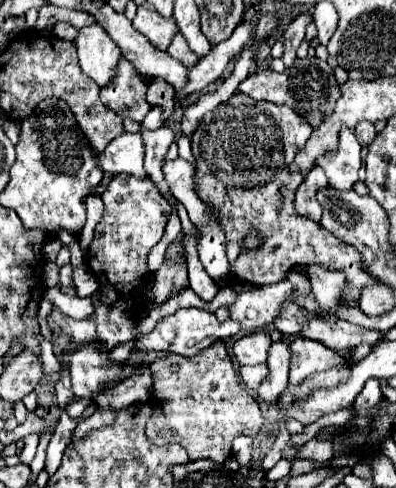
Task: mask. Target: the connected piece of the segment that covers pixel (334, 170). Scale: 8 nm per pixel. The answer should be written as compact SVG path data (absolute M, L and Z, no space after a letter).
M350 127L340 129L338 149L330 155L318 159L318 165L326 171L328 183L338 189L352 189L358 181L358 171L362 165L360 159L360 143Z

